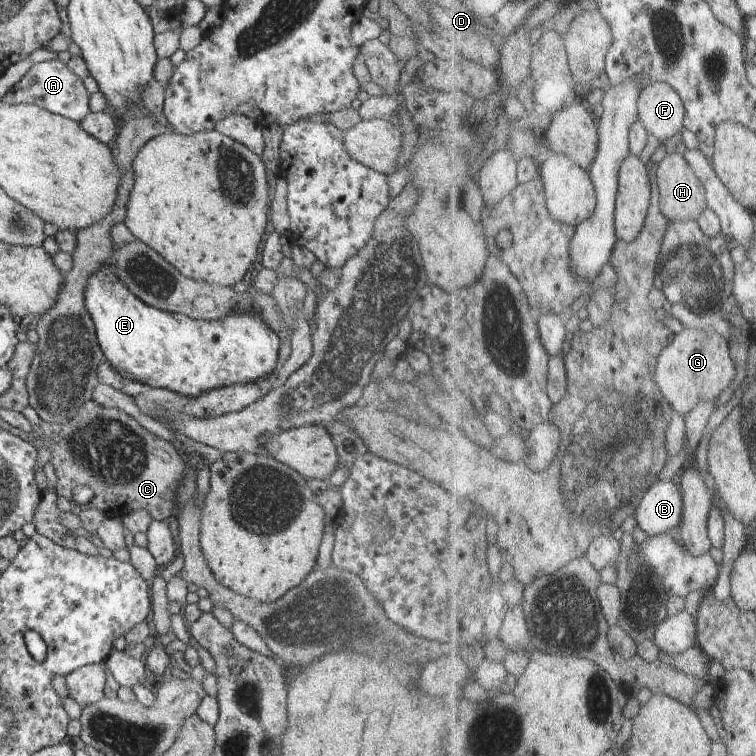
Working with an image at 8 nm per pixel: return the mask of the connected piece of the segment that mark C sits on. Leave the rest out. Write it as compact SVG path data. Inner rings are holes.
M88 400L80 406L78 414L66 422L43 421L42 424L38 424L34 427L34 431L29 432L29 442L36 447L42 442L48 444L50 462L54 465L56 476L59 478L56 486L58 497L62 496L70 500L72 490L80 484L82 486L86 484L86 488L92 488L94 492L92 504L106 504L106 508L110 508L109 515L115 514L120 508L132 511L146 510L153 521L162 522L176 513L174 499L188 472L188 465L184 464L180 458L181 454L170 442L152 435L134 418L118 408L104 408L94 400Z

